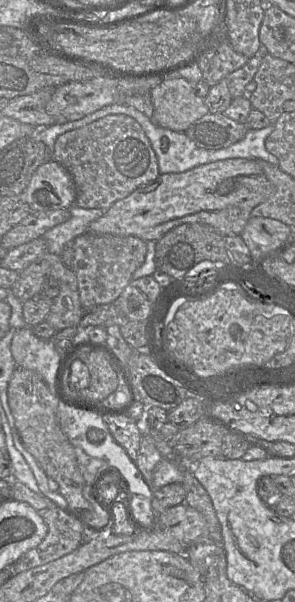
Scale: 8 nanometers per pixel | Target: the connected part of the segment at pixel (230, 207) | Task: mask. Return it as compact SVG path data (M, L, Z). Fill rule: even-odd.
M244 158L220 160L194 167L182 173L160 174L159 177L154 182L134 190L125 198L120 199L115 203L113 203L111 207L107 211L105 211L105 213L99 219L90 223L88 231L98 235L110 234L115 236L135 236L147 242L159 240L168 231L170 231L171 229L173 229L178 225L196 222L212 227L215 231L217 231L224 237L228 235L240 235L245 225L247 224L248 220L250 219L251 210L258 204L266 201L272 195L273 195L273 186L264 175L261 167L257 164L256 160Z

